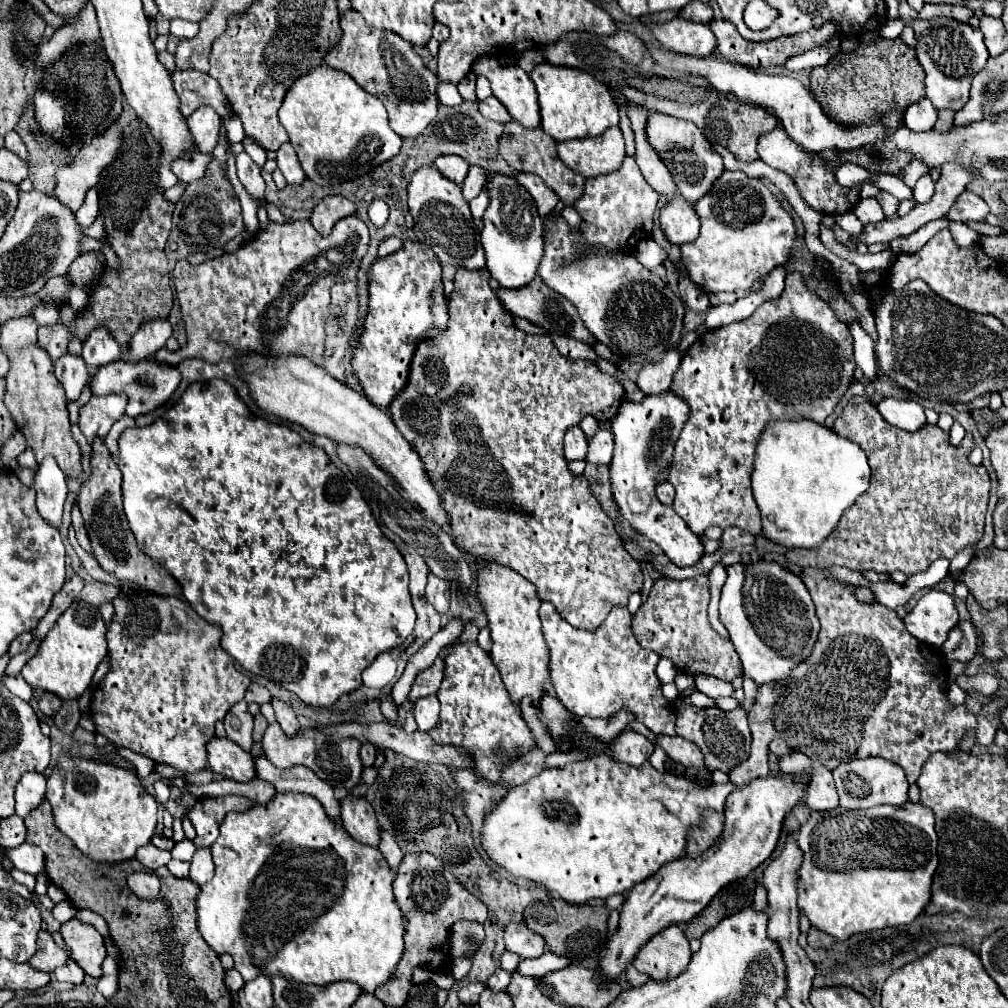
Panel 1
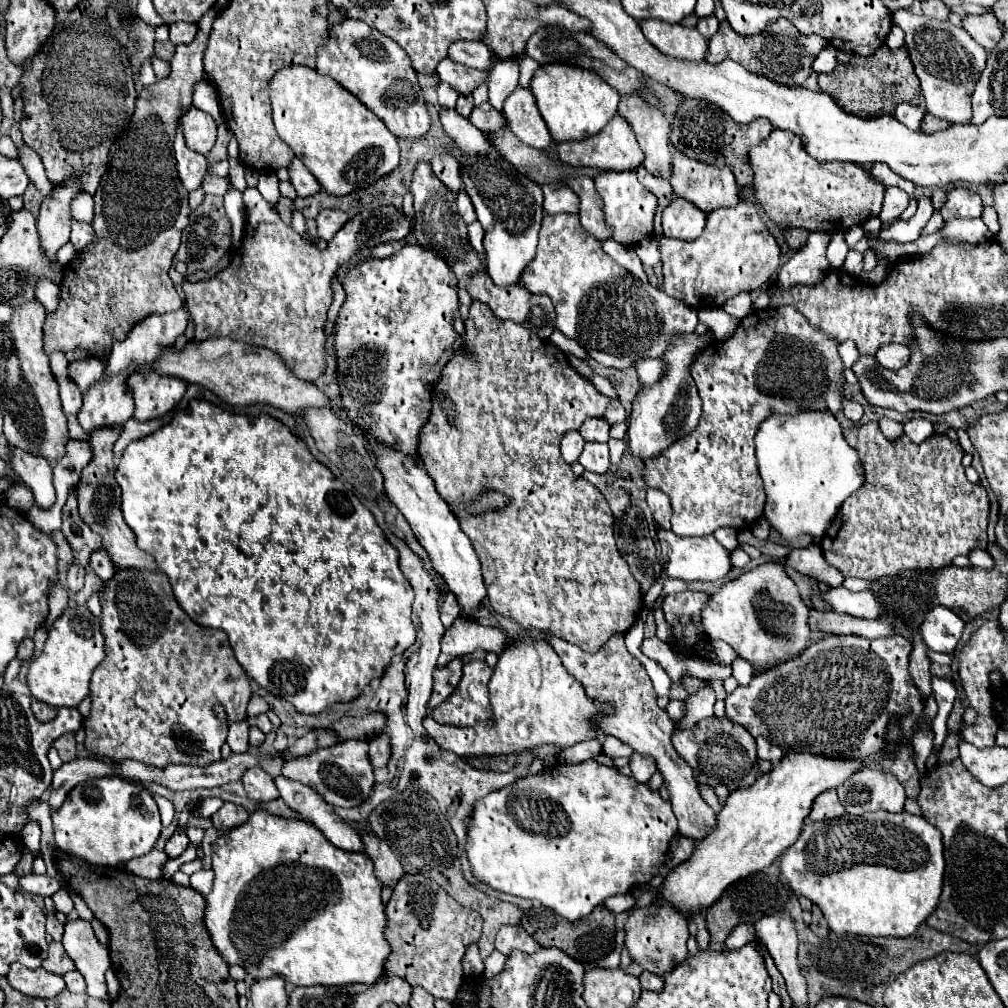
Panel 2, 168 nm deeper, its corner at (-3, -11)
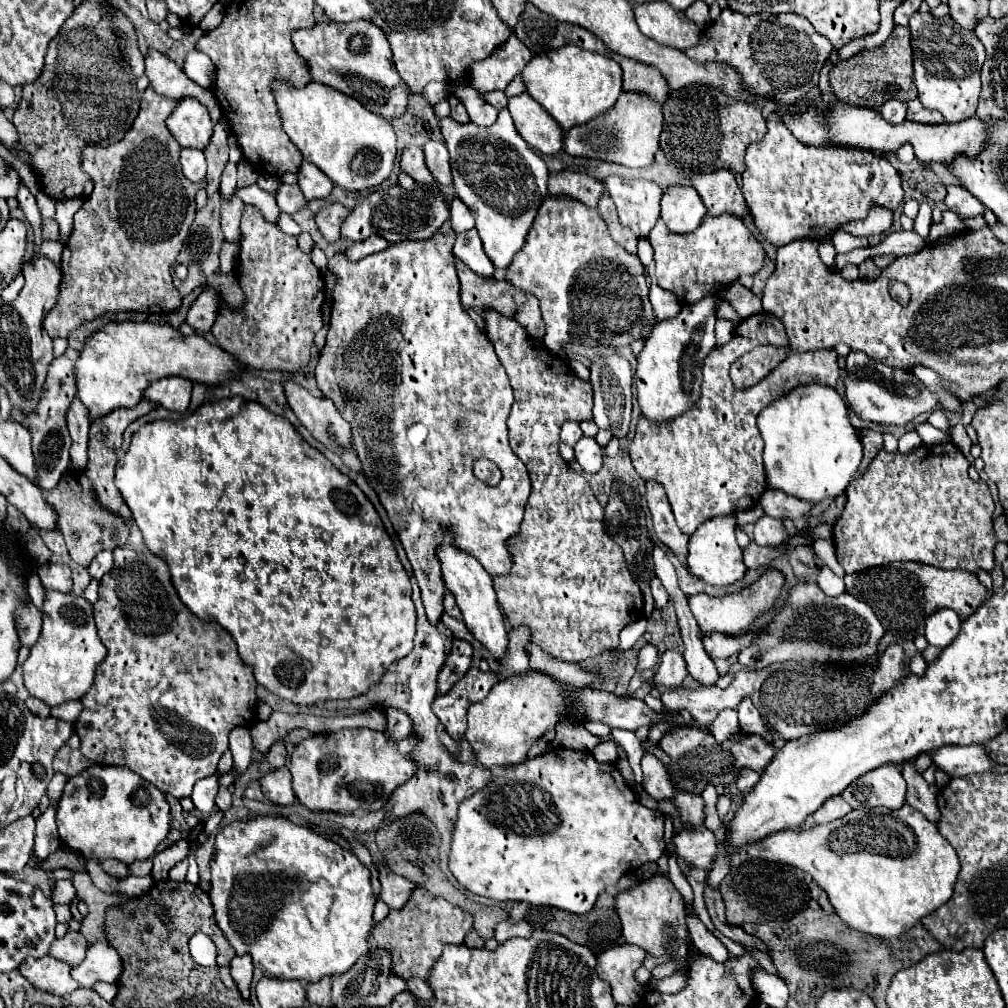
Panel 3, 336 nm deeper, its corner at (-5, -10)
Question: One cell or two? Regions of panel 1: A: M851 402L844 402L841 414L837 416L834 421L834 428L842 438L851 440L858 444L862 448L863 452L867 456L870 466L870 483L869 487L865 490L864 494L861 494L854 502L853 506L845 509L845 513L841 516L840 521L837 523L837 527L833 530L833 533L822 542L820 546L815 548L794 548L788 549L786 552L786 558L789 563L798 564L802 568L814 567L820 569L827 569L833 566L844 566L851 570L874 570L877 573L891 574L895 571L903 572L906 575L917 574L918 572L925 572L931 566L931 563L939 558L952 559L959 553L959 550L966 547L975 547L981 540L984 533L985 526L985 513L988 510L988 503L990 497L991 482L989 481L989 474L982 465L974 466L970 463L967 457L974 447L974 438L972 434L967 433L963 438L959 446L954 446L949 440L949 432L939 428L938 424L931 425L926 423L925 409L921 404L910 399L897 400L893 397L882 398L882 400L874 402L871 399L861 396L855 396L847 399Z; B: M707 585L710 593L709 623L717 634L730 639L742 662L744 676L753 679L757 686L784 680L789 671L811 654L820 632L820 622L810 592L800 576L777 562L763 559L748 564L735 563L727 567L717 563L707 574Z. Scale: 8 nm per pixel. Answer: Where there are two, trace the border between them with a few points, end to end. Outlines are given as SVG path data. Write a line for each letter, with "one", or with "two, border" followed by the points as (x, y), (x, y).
A: two, border (877, 402), (875, 407), (892, 425), (909, 431), (915, 431), (926, 423)
B: two, border (726, 567), (725, 578), (720, 588), (717, 614), (730, 638)

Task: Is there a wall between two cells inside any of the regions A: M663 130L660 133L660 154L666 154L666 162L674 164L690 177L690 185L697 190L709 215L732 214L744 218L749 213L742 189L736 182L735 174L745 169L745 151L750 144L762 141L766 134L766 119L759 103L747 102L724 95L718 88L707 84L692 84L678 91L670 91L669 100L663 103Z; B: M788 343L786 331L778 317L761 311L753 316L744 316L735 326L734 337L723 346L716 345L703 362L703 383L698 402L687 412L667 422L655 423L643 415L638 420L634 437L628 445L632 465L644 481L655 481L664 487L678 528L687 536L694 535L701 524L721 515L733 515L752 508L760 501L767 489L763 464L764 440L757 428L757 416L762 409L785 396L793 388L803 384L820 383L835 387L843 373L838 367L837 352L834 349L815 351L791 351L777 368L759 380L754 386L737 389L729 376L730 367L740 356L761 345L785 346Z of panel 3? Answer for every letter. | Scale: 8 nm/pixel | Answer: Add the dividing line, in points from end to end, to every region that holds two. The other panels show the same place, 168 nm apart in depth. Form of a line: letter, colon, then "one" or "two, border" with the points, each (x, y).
A: two, border (734, 175), (729, 169), (721, 168), (689, 176)
B: one

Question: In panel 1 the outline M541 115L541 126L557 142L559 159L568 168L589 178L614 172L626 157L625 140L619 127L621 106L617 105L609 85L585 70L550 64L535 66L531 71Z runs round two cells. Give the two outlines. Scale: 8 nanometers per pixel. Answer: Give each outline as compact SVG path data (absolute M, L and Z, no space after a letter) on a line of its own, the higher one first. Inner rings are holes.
M549 61L535 66L531 71L541 115L541 126L556 142L595 137L620 122L621 106L617 105L614 91L609 85L585 70L550 64Z
M611 126L595 137L557 142L559 159L568 168L589 178L614 172L626 157L621 127Z

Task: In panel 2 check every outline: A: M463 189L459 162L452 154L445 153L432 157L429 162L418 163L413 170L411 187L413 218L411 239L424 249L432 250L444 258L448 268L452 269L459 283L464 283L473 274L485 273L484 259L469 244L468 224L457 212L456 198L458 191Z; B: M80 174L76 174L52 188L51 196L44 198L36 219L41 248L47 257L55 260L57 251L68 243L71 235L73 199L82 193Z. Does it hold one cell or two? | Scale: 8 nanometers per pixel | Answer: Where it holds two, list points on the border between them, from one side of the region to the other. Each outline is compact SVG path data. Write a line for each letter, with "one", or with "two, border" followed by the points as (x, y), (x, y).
A: two, border (429, 161), (435, 176), (456, 194)
B: one

